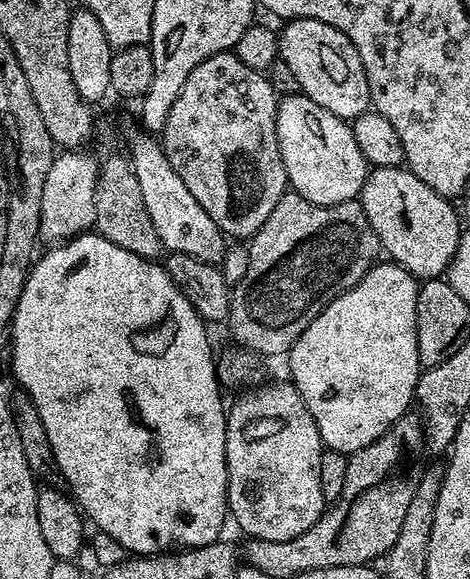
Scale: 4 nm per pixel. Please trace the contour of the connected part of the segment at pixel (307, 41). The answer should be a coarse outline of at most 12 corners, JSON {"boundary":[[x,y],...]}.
{"boundary":[[288,20],[279,56],[298,92],[350,123],[372,108],[337,27]]}

